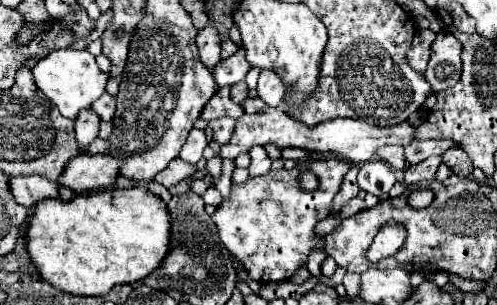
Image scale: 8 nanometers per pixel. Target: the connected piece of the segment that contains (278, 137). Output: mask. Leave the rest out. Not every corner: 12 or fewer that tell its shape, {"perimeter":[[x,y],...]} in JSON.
{"perimeter":[[259,97],[241,103],[221,159],[255,145],[299,147],[365,163],[407,147],[413,125],[333,119],[305,125]]}

